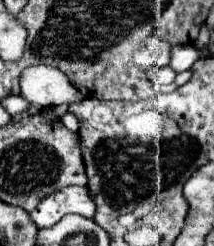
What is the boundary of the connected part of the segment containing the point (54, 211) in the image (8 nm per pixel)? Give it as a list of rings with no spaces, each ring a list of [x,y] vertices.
[[[70,186],[46,196],[46,200],[42,200],[38,208],[30,212],[30,218],[38,228],[50,228],[66,214],[80,214],[80,216],[92,218],[94,212],[96,212],[96,206],[88,194],[88,188]]]

